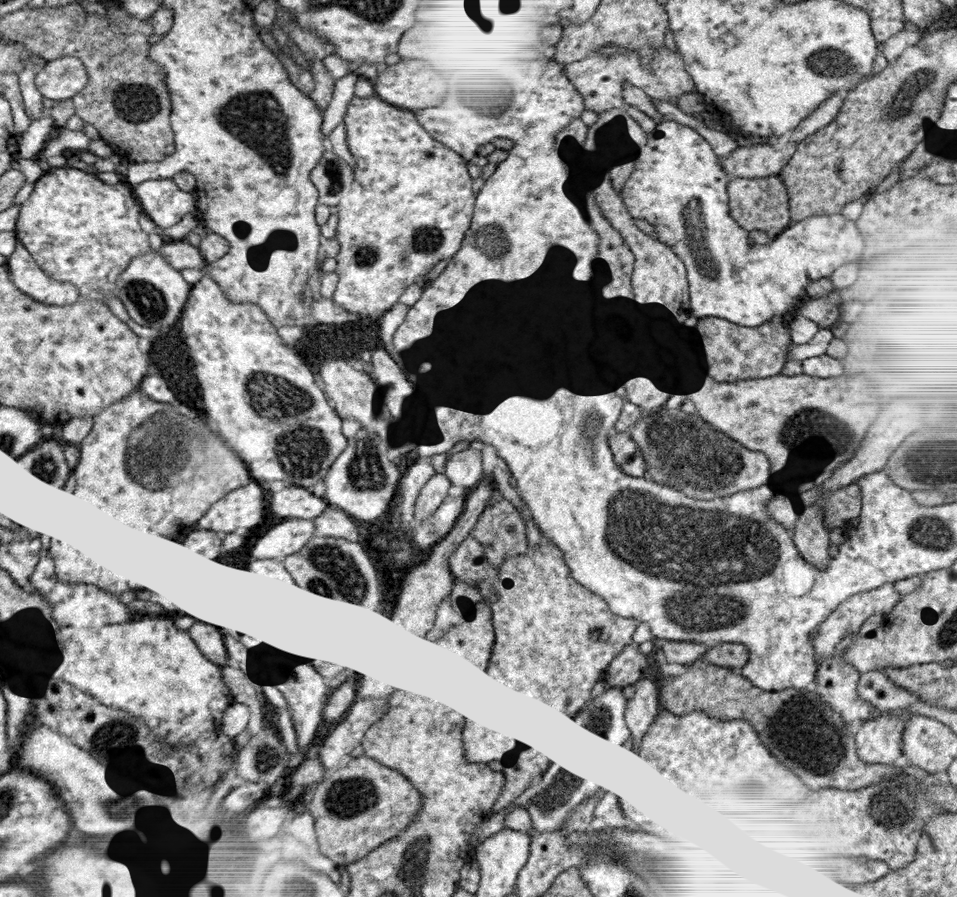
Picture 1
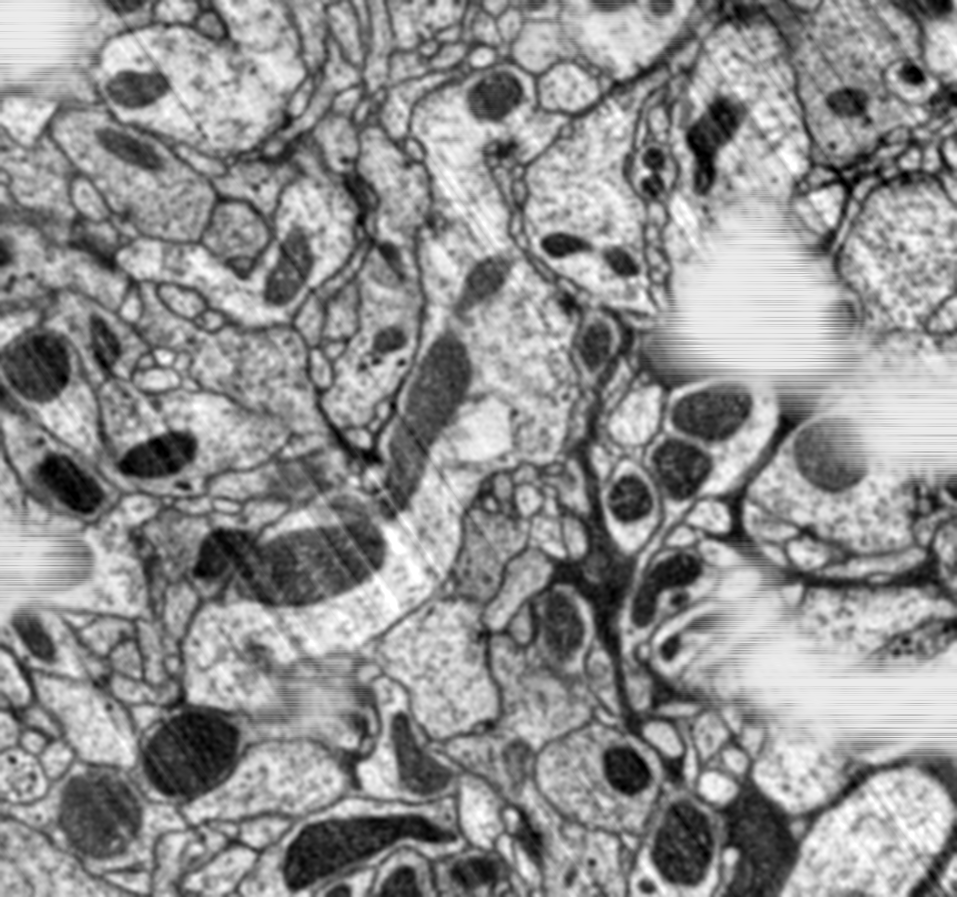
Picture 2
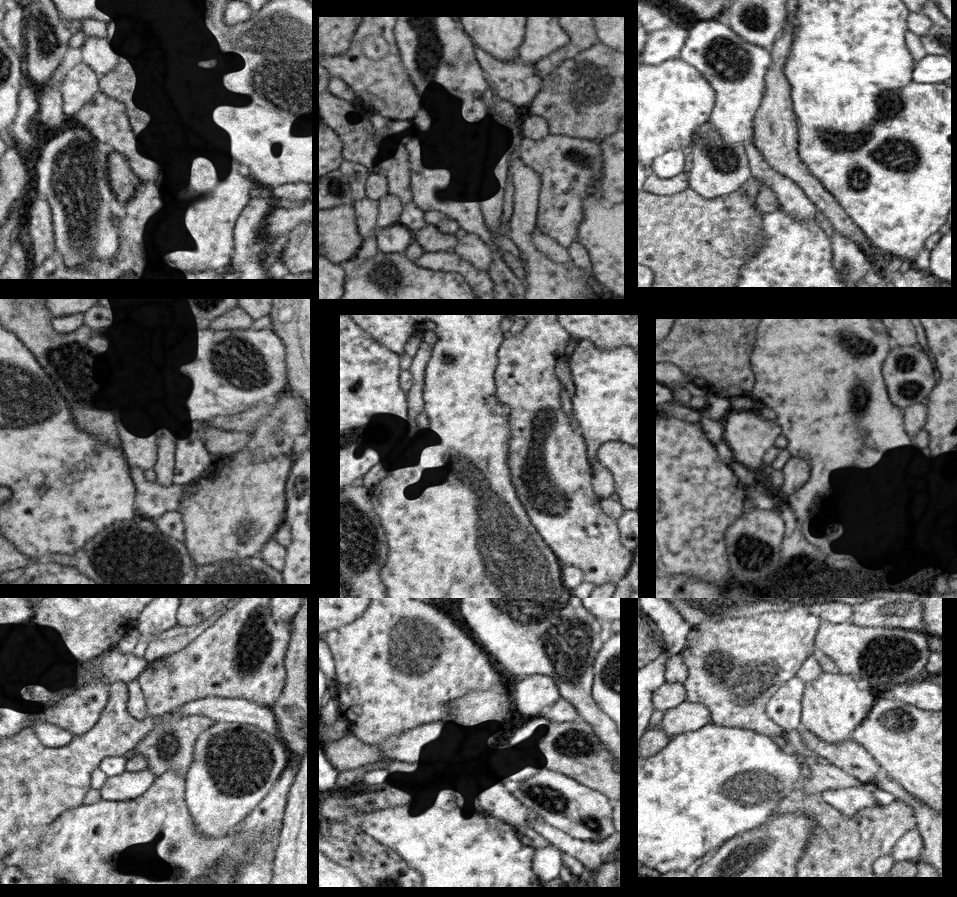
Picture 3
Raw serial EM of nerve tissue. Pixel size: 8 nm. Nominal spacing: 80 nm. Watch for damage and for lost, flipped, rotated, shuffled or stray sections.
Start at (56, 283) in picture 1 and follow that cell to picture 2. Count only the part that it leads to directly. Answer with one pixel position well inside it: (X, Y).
(956, 310)

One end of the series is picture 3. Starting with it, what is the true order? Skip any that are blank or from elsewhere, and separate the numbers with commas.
3, 2, 1

